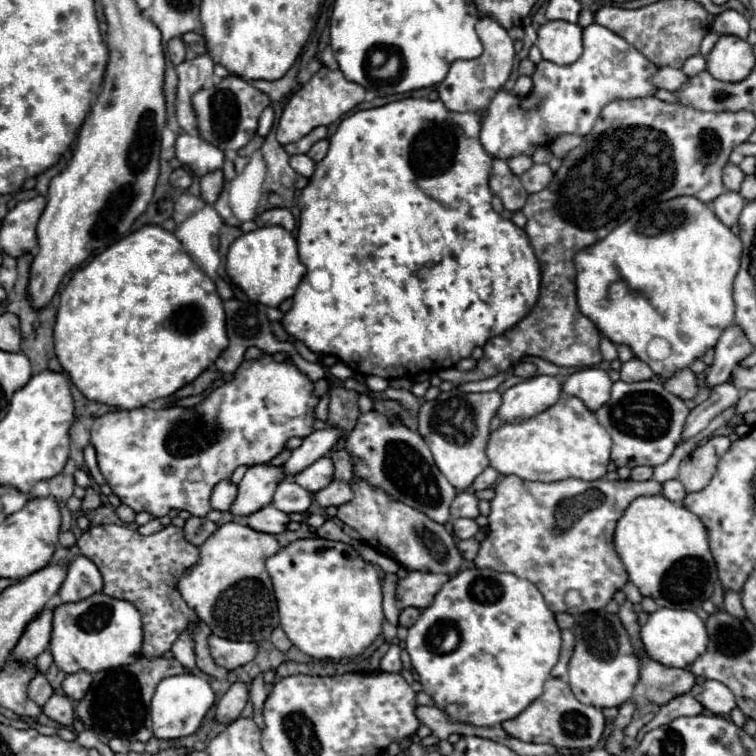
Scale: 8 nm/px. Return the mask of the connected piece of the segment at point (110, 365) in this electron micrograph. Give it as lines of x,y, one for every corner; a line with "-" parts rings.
143,225
73,273
61,291
53,337
59,363
77,389
87,399
117,409
137,409
173,395
207,371
227,349
223,301
215,283
189,257
177,237
159,225

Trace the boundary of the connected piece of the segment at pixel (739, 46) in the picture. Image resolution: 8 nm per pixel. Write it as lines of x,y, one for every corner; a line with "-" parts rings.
721,35
707,57
707,71
719,81
743,81
755,67
753,49
745,39

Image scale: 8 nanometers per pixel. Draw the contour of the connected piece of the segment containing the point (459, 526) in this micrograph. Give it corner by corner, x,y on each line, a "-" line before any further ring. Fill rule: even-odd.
455,519
453,531
459,539
471,539
479,531
479,525
475,519

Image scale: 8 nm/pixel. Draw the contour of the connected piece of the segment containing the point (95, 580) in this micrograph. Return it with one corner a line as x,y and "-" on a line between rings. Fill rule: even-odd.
77,555
67,569
67,579
59,589
63,603
87,599
103,589
103,577
99,569
83,555

